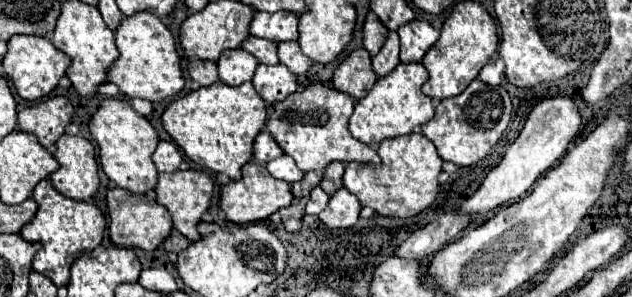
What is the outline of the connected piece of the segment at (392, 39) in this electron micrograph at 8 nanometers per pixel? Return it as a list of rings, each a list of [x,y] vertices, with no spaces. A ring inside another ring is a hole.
[[[389,32],[387,42],[379,50],[377,56],[373,56],[373,72],[377,76],[387,76],[391,70],[395,70],[399,64],[399,36],[397,32]]]

